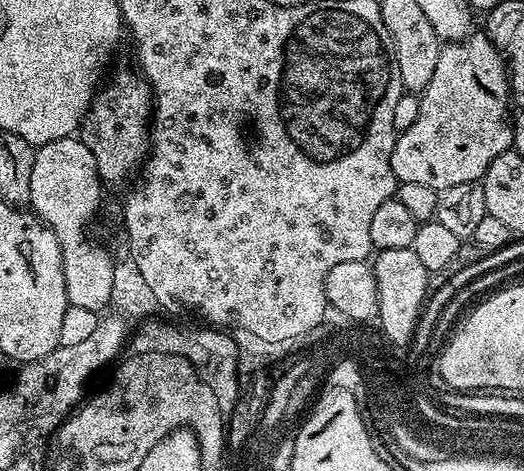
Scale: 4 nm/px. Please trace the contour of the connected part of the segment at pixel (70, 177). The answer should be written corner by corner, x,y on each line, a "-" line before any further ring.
81,136
52,139
52,143
44,143
35,148
29,208
54,232
60,243
67,302
76,307
88,307
88,311
96,314
101,314
109,306
115,263
111,250
101,249
96,242
90,241
89,235
86,234
90,220
97,215
98,208
102,205
102,188
104,188
104,182
98,175
96,159
92,159
92,151
84,147

